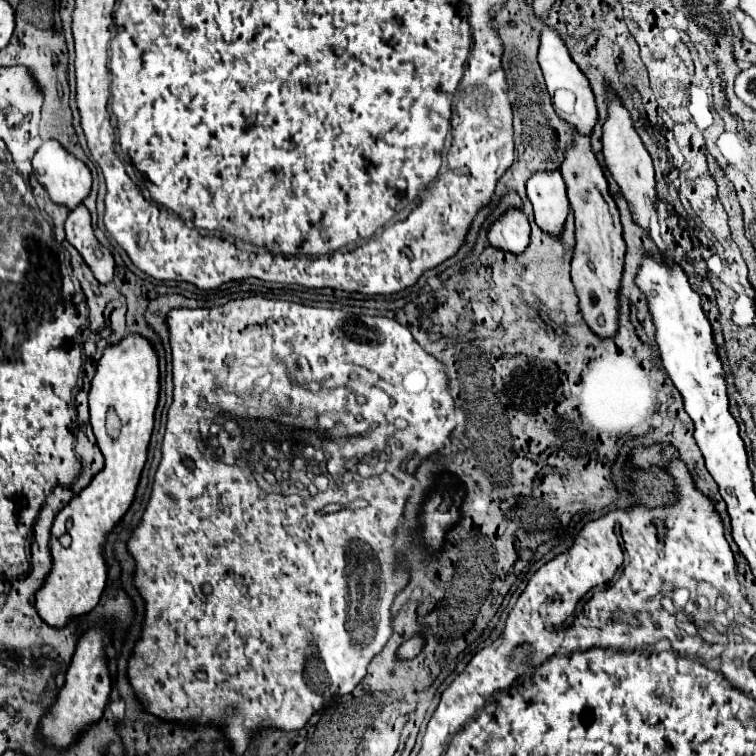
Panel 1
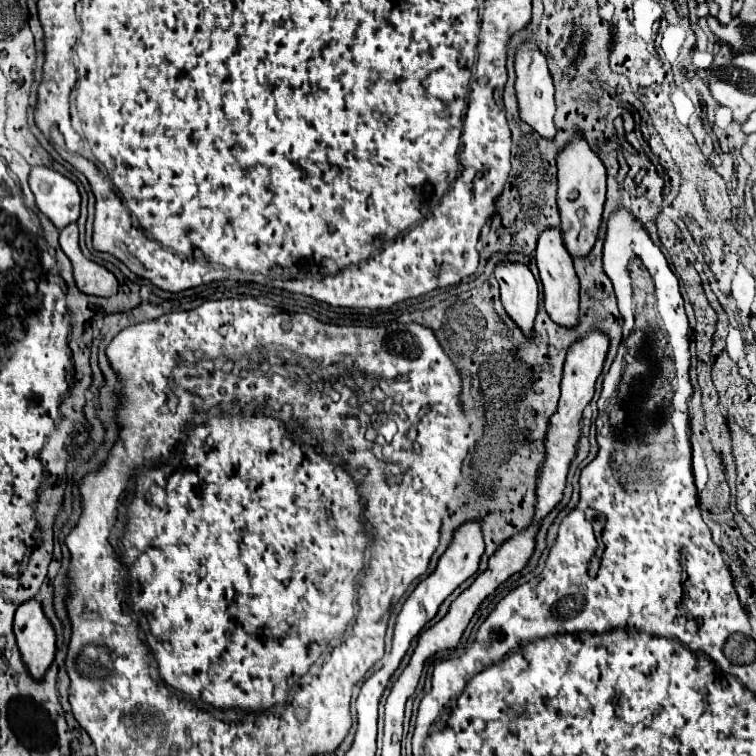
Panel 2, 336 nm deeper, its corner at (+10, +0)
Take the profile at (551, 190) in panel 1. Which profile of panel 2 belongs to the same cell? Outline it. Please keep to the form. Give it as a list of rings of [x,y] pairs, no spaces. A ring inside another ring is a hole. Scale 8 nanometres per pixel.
[[[546,229],[540,235],[538,247],[536,247],[536,265],[538,265],[542,287],[544,287],[544,309],[546,309],[548,317],[556,325],[562,325],[566,329],[574,329],[578,325],[580,285],[578,285],[578,277],[576,277],[574,267],[572,267],[572,257],[570,257],[570,253],[566,253],[566,247],[562,245],[560,229]]]

